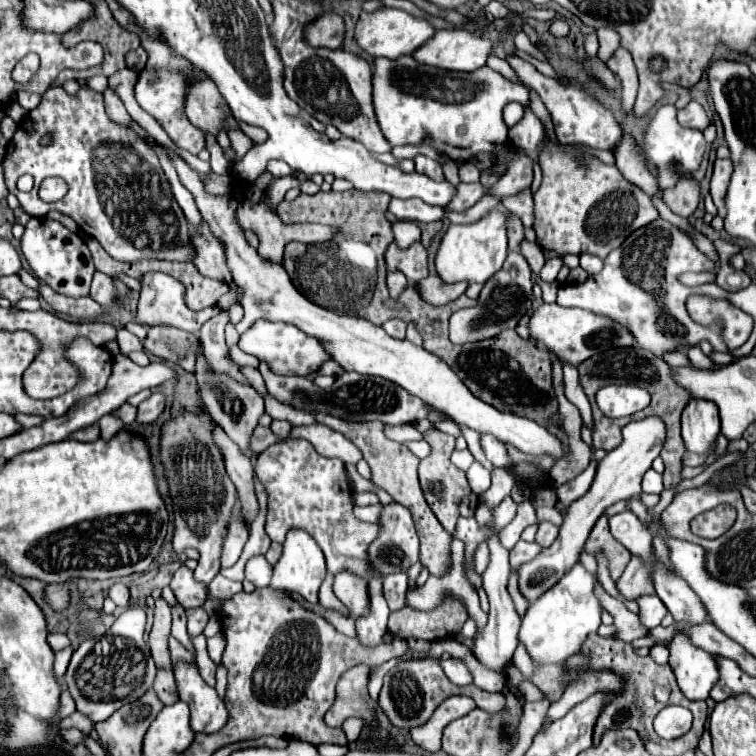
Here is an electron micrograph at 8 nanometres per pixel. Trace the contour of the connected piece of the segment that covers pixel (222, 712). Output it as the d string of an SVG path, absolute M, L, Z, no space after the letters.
M177 663L175 679L179 689L179 699L187 701L191 707L191 727L195 733L213 733L221 731L229 721L229 711L225 701L217 695L213 687L209 687L201 675L197 665Z

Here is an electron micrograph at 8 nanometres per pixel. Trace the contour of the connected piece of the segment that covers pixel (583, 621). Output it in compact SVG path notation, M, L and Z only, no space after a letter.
M575 563L567 575L561 577L541 599L529 603L523 617L519 641L527 647L527 653L539 663L561 663L577 649L581 649L585 637L595 633L601 625L601 603L595 595L595 575L589 573L581 563Z

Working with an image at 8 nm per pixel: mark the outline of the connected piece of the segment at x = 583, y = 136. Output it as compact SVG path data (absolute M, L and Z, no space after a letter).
M507 57L507 63L515 69L515 73L519 75L519 79L525 85L533 87L539 93L539 97L543 99L545 107L551 113L553 127L555 127L555 135L557 135L557 141L561 145L579 143L579 145L587 145L587 147L593 147L593 149L611 151L619 143L619 139L623 137L623 125L595 97L587 95L581 89L559 85L555 79L549 79L549 77L541 75L529 61L523 61L519 57Z

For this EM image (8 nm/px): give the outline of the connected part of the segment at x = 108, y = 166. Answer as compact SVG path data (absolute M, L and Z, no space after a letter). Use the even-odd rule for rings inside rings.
M51 87L41 97L41 103L37 109L25 115L23 123L19 123L17 133L13 135L11 143L7 143L5 159L3 159L3 171L5 171L5 183L11 193L21 203L21 209L27 215L45 217L49 209L57 209L69 217L73 217L83 233L97 239L101 247L117 261L139 261L139 259L167 259L167 261L191 261L193 259L193 245L189 235L189 223L185 215L181 215L181 207L177 205L169 181L151 151L151 147L133 131L133 129L121 129L115 123L111 123L105 117L103 107L103 95L81 87L81 91L71 97L65 93L63 87ZM41 135L49 135L51 143L49 147L41 147ZM21 175L33 175L35 185L29 193L23 193L17 189L17 179ZM47 177L61 177L67 181L69 191L67 195L57 203L45 203L39 199L37 191L43 179Z

